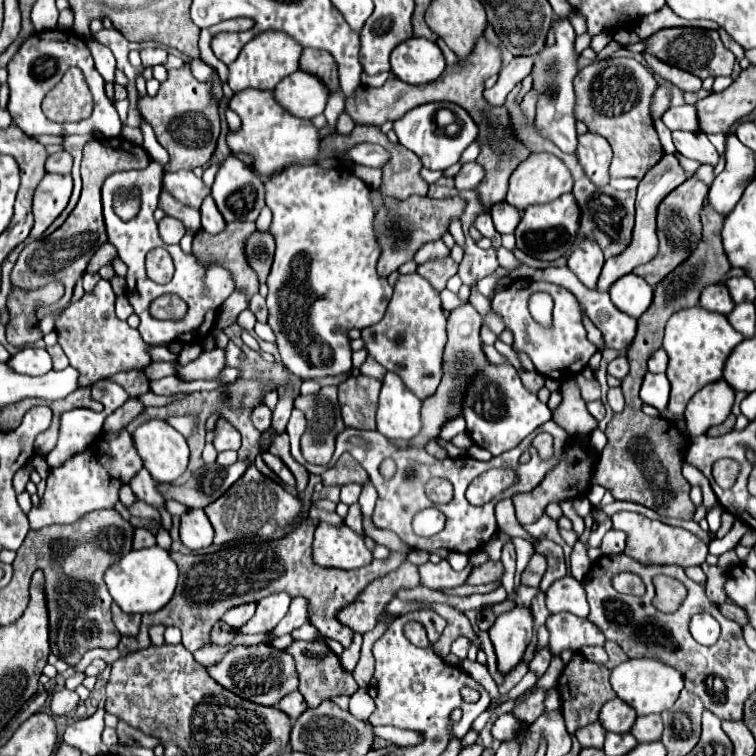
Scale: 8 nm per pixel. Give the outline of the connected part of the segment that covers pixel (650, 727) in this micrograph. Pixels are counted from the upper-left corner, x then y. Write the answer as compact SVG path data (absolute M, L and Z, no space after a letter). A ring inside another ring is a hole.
M641 715L641 717L637 717L631 733L639 743L657 741L661 737L661 733L663 733L661 715Z

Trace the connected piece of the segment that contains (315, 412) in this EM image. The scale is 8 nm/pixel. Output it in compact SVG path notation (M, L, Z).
M323 387L317 395L299 395L295 399L295 407L303 411L307 419L307 429L301 437L301 453L305 461L313 465L327 465L335 451L335 437L345 429L337 403L337 387Z

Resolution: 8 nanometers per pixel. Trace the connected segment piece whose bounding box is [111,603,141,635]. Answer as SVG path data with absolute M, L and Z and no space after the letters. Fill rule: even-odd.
M115 603L111 607L111 613L113 613L113 623L115 623L115 627L119 629L121 635L137 635L141 615L127 615Z

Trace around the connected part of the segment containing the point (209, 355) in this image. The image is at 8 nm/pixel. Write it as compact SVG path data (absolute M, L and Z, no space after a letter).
M211 349L203 351L195 361L187 365L177 363L177 377L185 382L190 382L191 375L197 375L195 379L215 379L225 367L225 353L223 349Z

